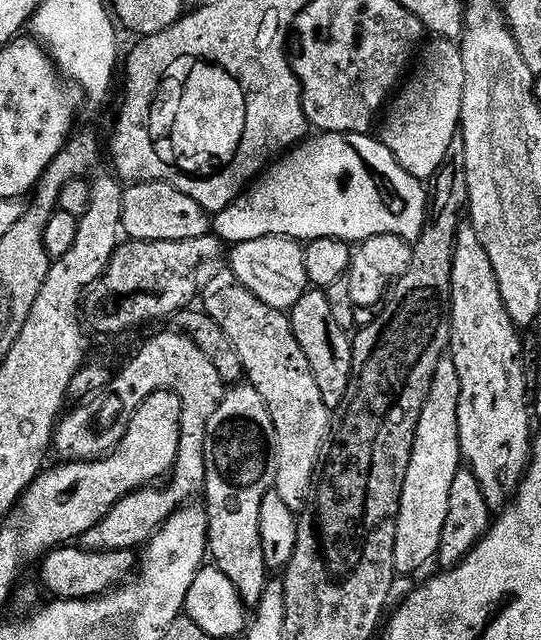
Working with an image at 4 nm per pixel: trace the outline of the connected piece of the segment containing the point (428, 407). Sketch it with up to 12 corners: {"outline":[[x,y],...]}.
{"outline":[[443,358],[420,414],[395,573],[437,557],[463,463],[460,374]]}

